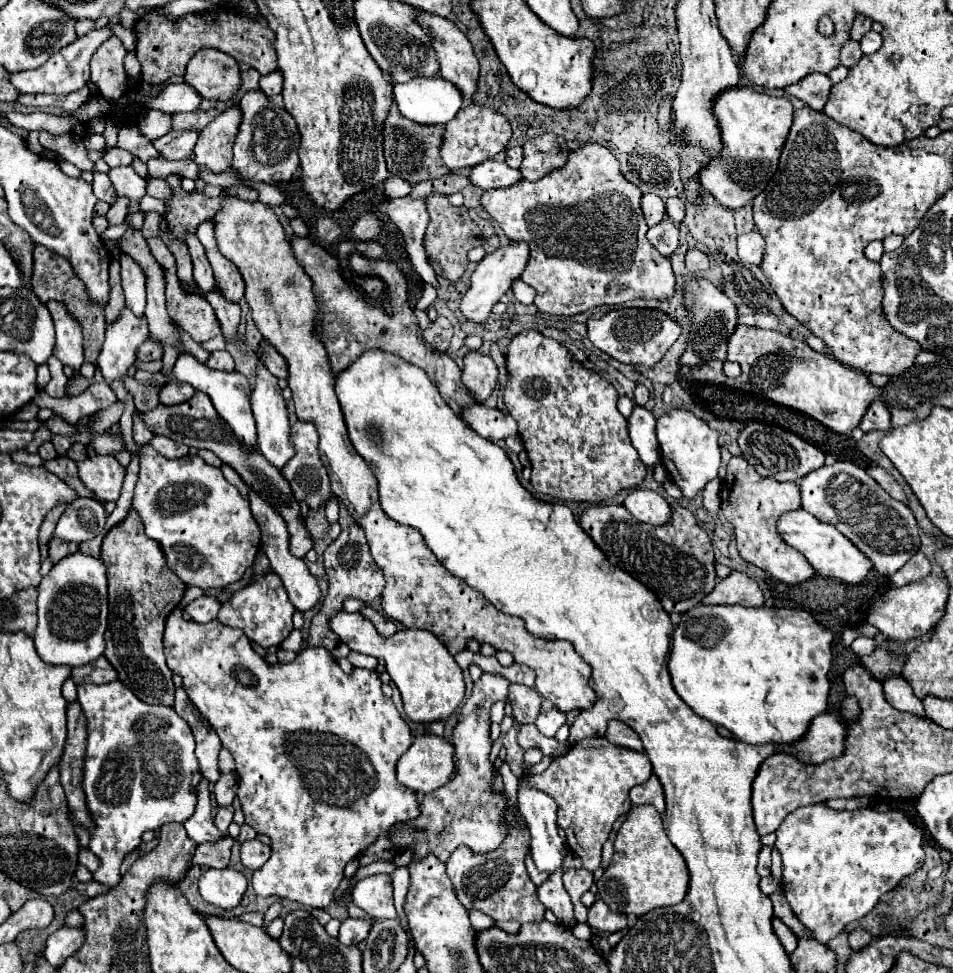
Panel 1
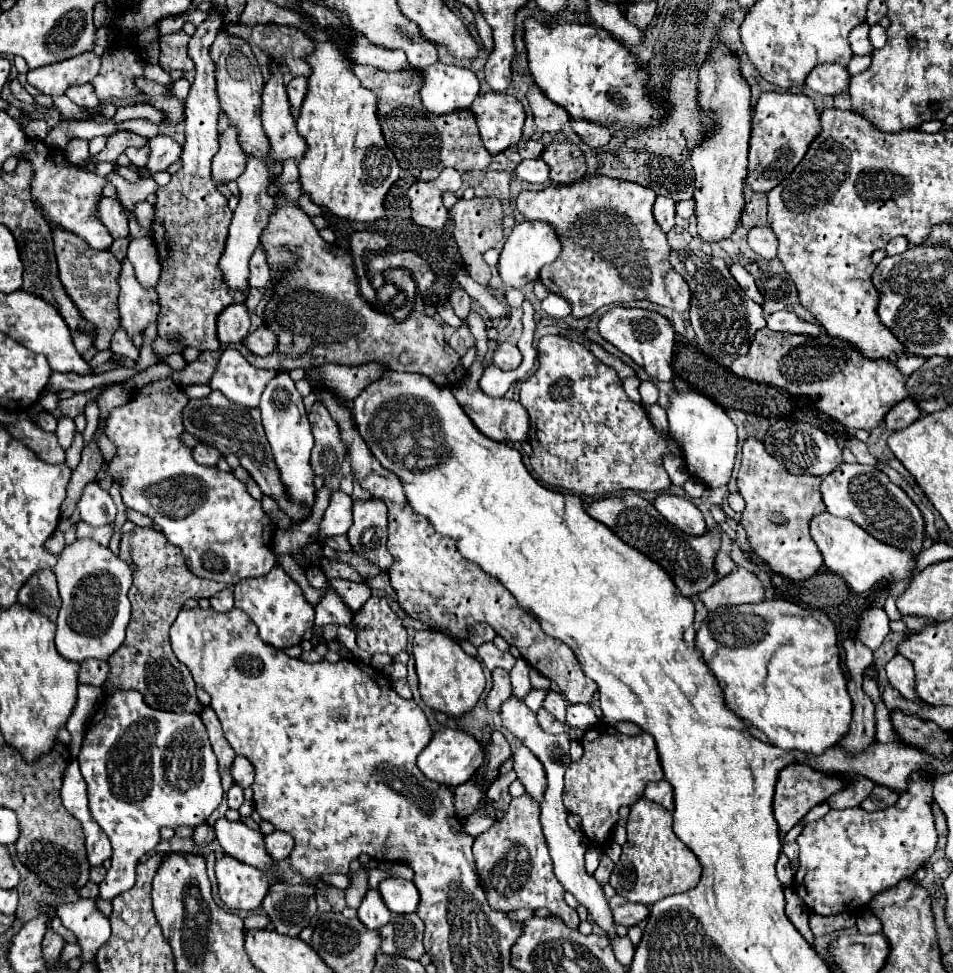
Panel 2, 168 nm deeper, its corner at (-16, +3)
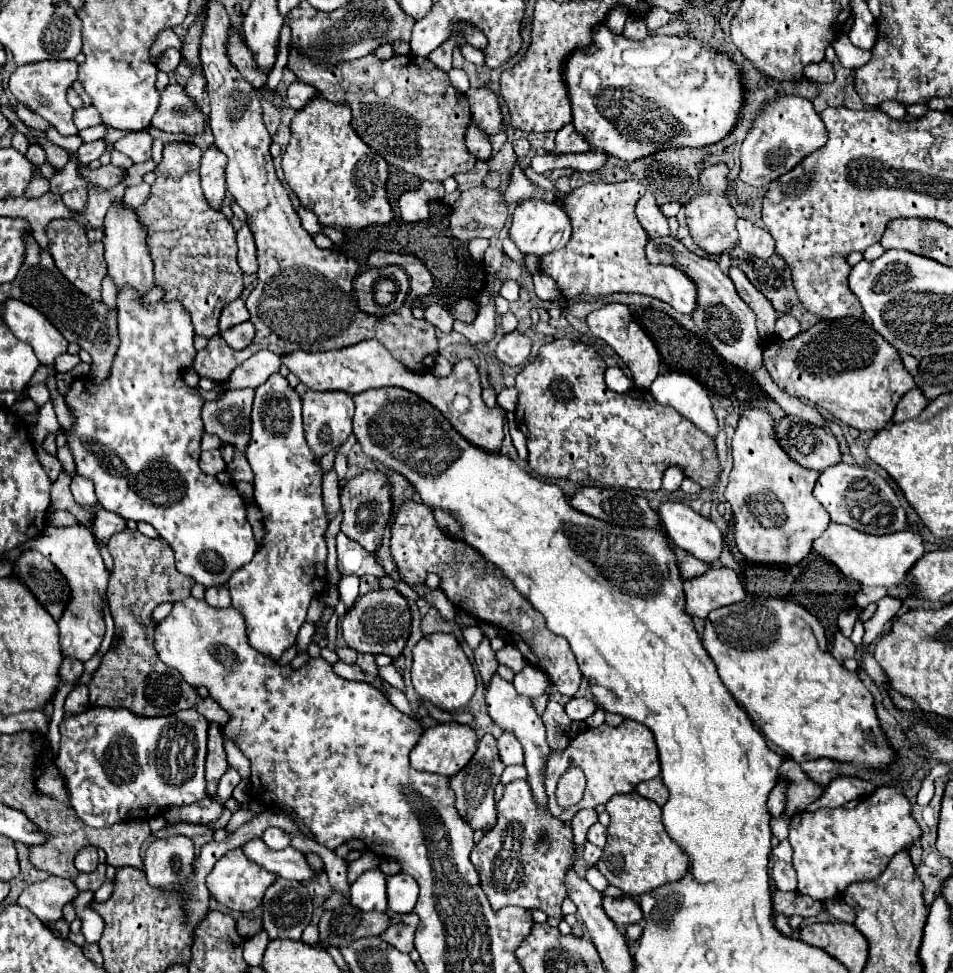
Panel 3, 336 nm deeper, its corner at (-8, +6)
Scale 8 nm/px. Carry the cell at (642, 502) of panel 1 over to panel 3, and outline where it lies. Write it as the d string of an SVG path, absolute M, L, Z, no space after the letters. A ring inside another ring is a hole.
M664 502L658 514L676 548L708 564L720 558L724 538L712 520L680 502Z

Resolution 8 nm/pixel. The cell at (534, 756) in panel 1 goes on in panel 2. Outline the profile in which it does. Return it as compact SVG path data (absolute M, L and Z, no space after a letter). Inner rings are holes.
M520 747L514 753L514 771L516 771L518 779L522 781L522 785L526 787L526 793L534 801L542 803L544 801L544 791L546 791L548 779L546 779L544 765L538 761L538 757L530 749Z

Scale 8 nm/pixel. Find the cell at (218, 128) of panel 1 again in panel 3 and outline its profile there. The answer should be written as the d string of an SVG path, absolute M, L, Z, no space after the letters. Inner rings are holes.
M212 146L202 154L202 166L200 166L200 176L202 176L202 190L204 198L214 210L222 208L224 194L226 194L226 184L224 184L224 154Z

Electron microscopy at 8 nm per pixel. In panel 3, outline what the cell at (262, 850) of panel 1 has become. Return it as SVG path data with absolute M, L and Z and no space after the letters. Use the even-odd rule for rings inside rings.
M266 828L262 834L262 840L272 848L272 850L282 850L290 844L290 834L282 828Z

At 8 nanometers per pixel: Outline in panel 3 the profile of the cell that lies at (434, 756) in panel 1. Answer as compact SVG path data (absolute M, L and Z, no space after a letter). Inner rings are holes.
M458 722L436 724L422 732L418 744L414 746L414 750L410 754L410 762L420 772L434 772L434 774L442 774L442 776L450 778L450 776L458 774L472 760L472 756L476 752L476 744L478 744L478 736L472 726L458 724Z

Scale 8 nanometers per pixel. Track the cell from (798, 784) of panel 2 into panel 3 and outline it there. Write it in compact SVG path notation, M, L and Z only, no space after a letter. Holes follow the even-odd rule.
M778 782L774 786L774 790L770 792L768 796L768 810L772 816L780 816L786 808L786 798L784 798L784 792L786 792L786 784L784 782Z

